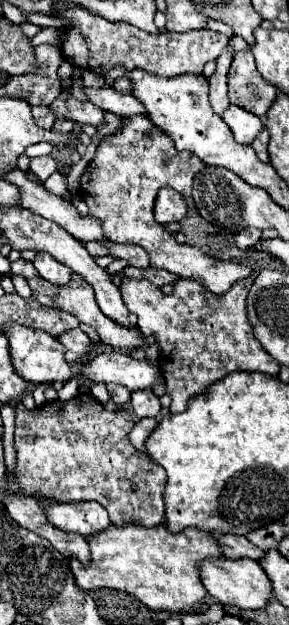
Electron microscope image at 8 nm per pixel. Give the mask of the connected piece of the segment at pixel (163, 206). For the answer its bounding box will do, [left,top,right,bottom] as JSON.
[155,188,187,224]

